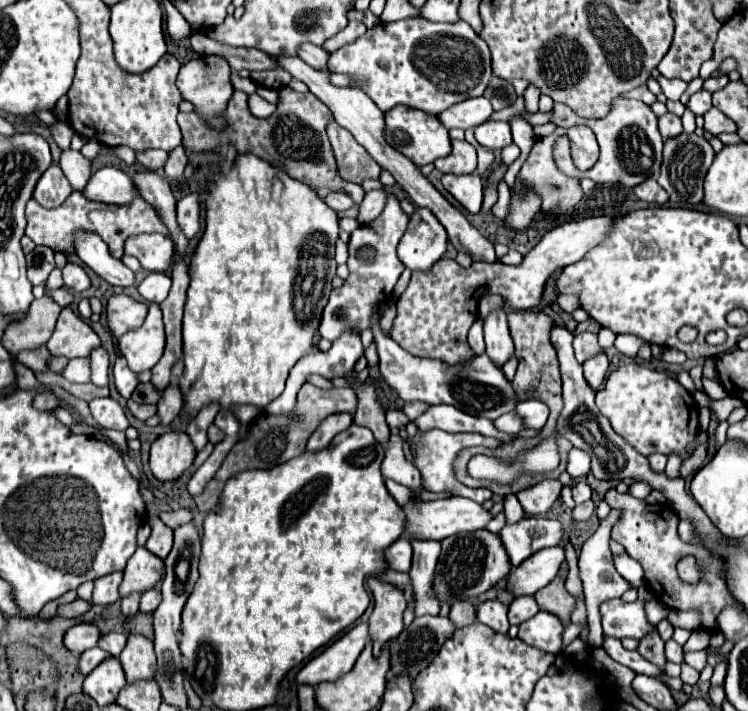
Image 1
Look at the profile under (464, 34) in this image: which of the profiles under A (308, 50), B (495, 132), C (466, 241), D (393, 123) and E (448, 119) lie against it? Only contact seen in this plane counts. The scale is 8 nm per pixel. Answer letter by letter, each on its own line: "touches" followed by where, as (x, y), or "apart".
A: touches (327, 64)
B: apart
C: touches (368, 97)
D: touches (411, 108)
E: touches (459, 102)

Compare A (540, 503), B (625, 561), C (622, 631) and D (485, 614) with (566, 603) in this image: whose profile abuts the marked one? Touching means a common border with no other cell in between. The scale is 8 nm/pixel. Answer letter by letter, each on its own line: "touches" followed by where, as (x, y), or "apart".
A: apart
B: apart
C: apart
D: apart

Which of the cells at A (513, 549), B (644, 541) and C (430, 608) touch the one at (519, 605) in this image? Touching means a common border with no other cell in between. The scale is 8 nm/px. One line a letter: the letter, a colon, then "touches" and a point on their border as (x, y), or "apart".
A: apart
B: apart
C: apart

